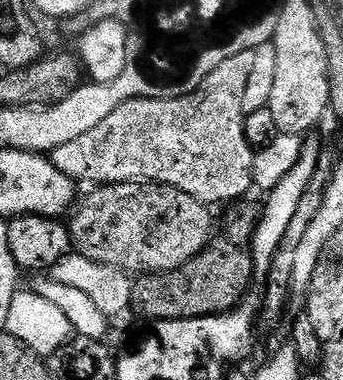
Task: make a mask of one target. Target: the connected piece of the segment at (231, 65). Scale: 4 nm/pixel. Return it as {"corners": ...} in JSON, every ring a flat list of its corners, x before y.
{"corners":[[246,50,245,52,237,52,237,56,229,56,229,60,225,60,225,64,220,64,213,72,209,72,207,79,196,90,180,93,173,98,138,98,137,100,129,100,125,104,121,104,121,108,117,108,113,112,113,116,108,116,102,124,97,124,97,128,85,132,85,136,77,136,75,142,61,144,61,148,50,151,49,157,52,164,62,174,74,178,76,183,79,184,83,184,83,182,95,182,91,184,160,182,162,186,177,188,204,204,212,204,211,202,227,202,226,204,231,204,236,200,242,199,246,195,243,193,249,188,252,189,253,186,253,164,255,163,256,156,256,151,251,149,249,140,245,140,245,136,243,135,245,132,245,124,243,123,245,115,241,108,241,99,245,96,245,87,253,69,254,55,255,51]]}

